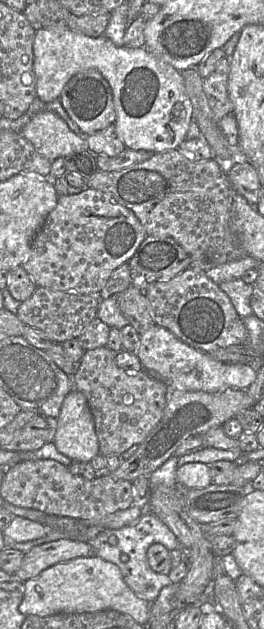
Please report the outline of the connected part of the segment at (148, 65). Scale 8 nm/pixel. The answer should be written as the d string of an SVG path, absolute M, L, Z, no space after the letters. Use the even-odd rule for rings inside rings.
M44 28L35 33L33 42L33 69L36 77L37 97L45 102L60 98L67 82L77 73L96 69L108 82L115 108L114 127L127 149L161 153L177 149L186 139L192 120L192 104L187 96L181 72L151 54L145 47L117 47L105 36L96 38L62 28Z

